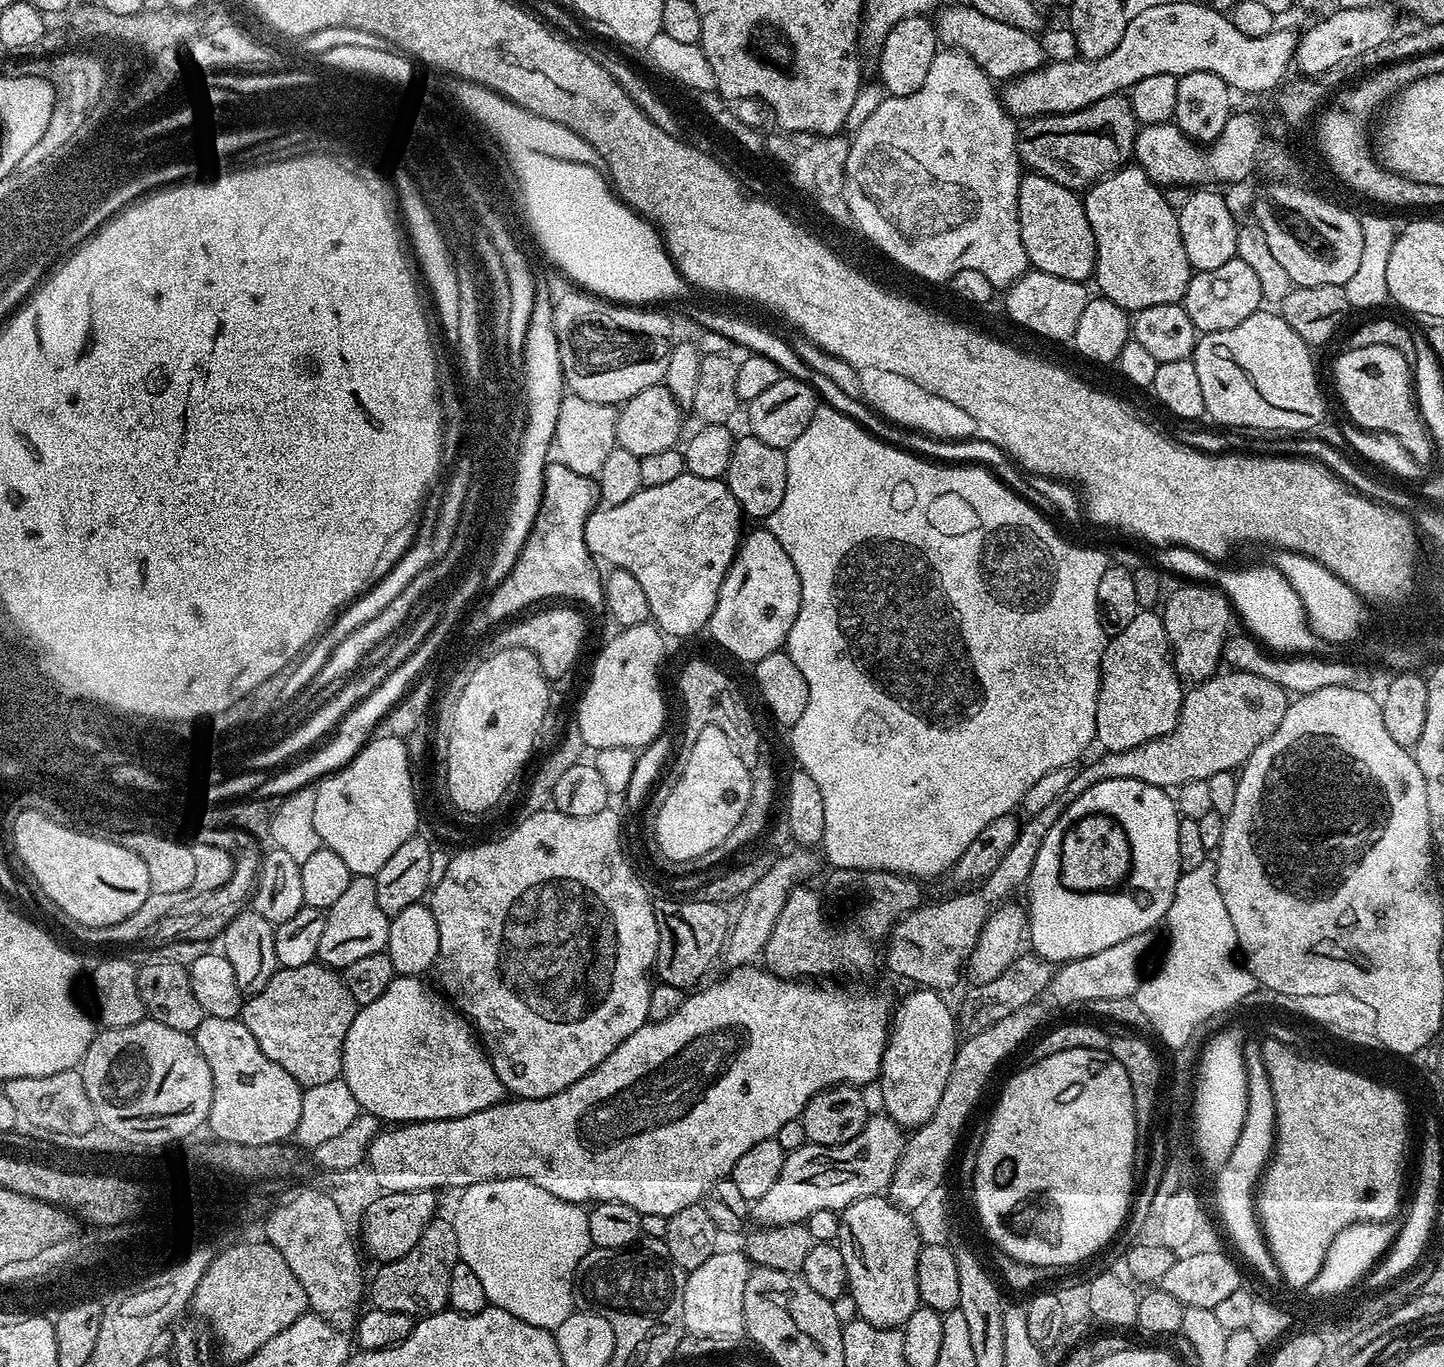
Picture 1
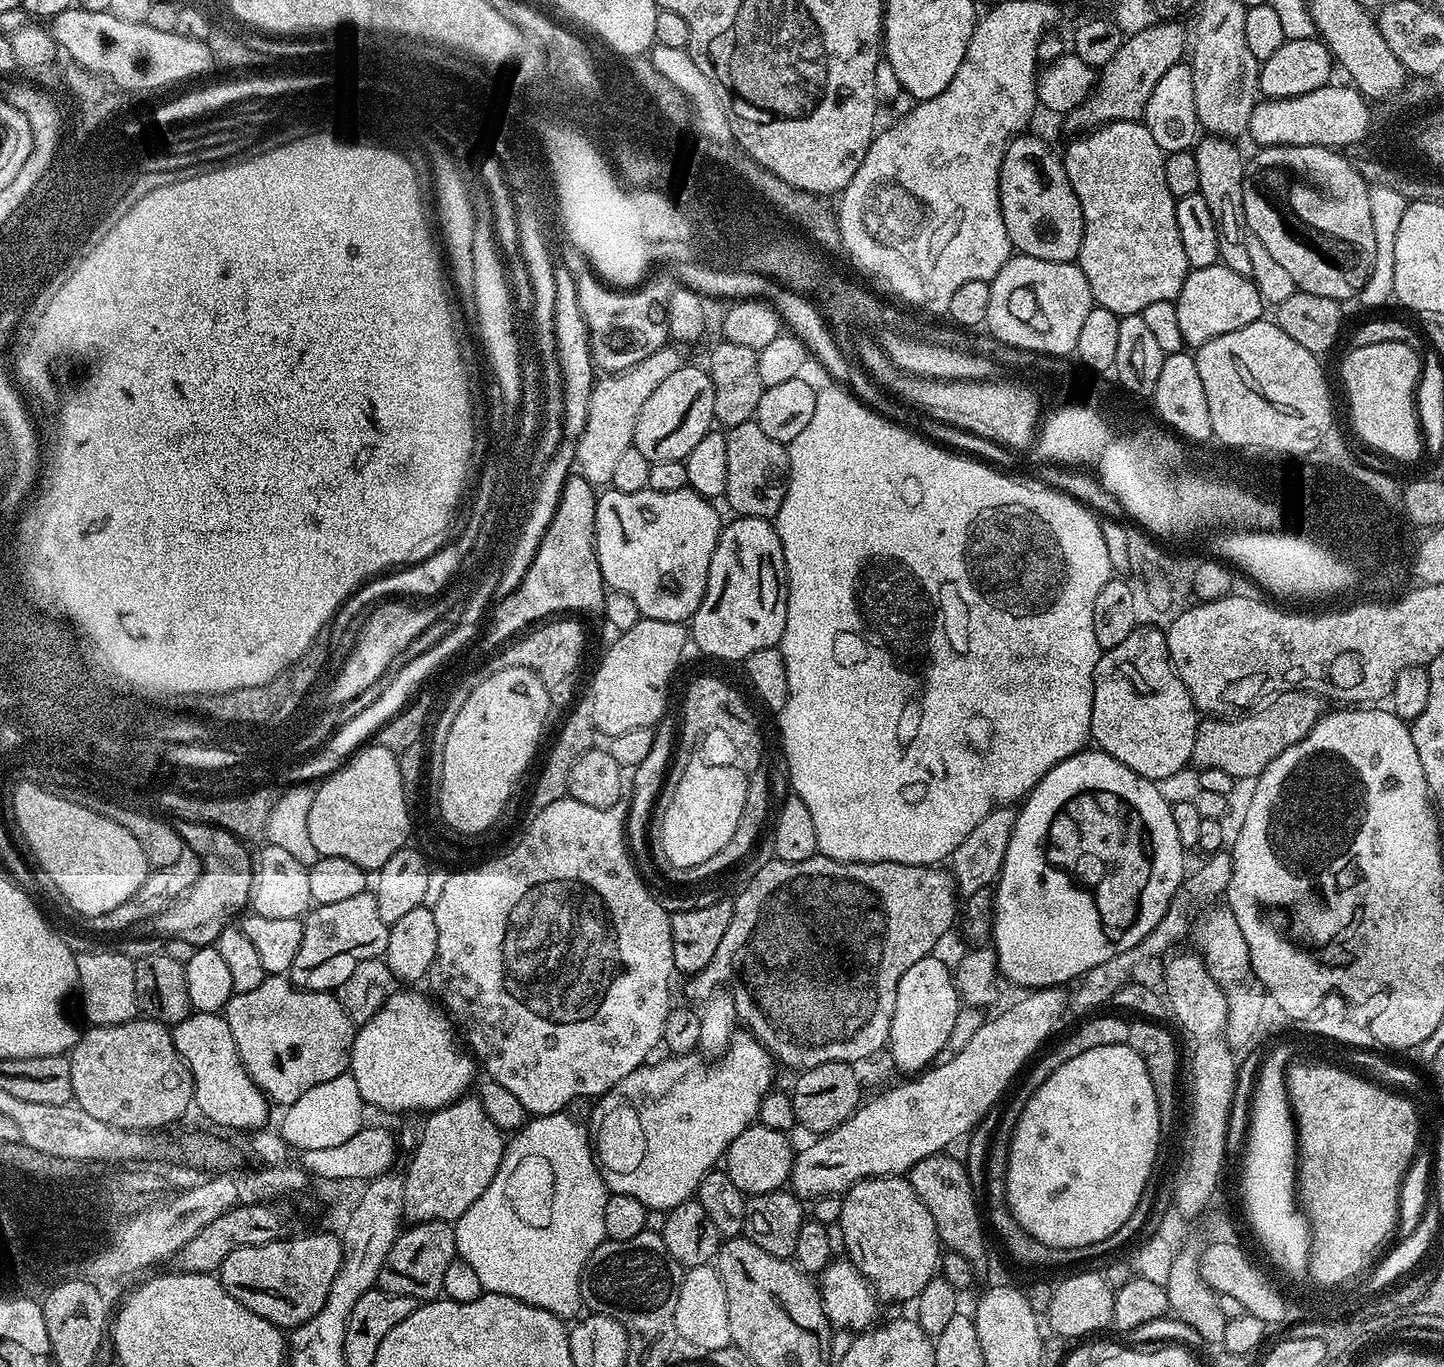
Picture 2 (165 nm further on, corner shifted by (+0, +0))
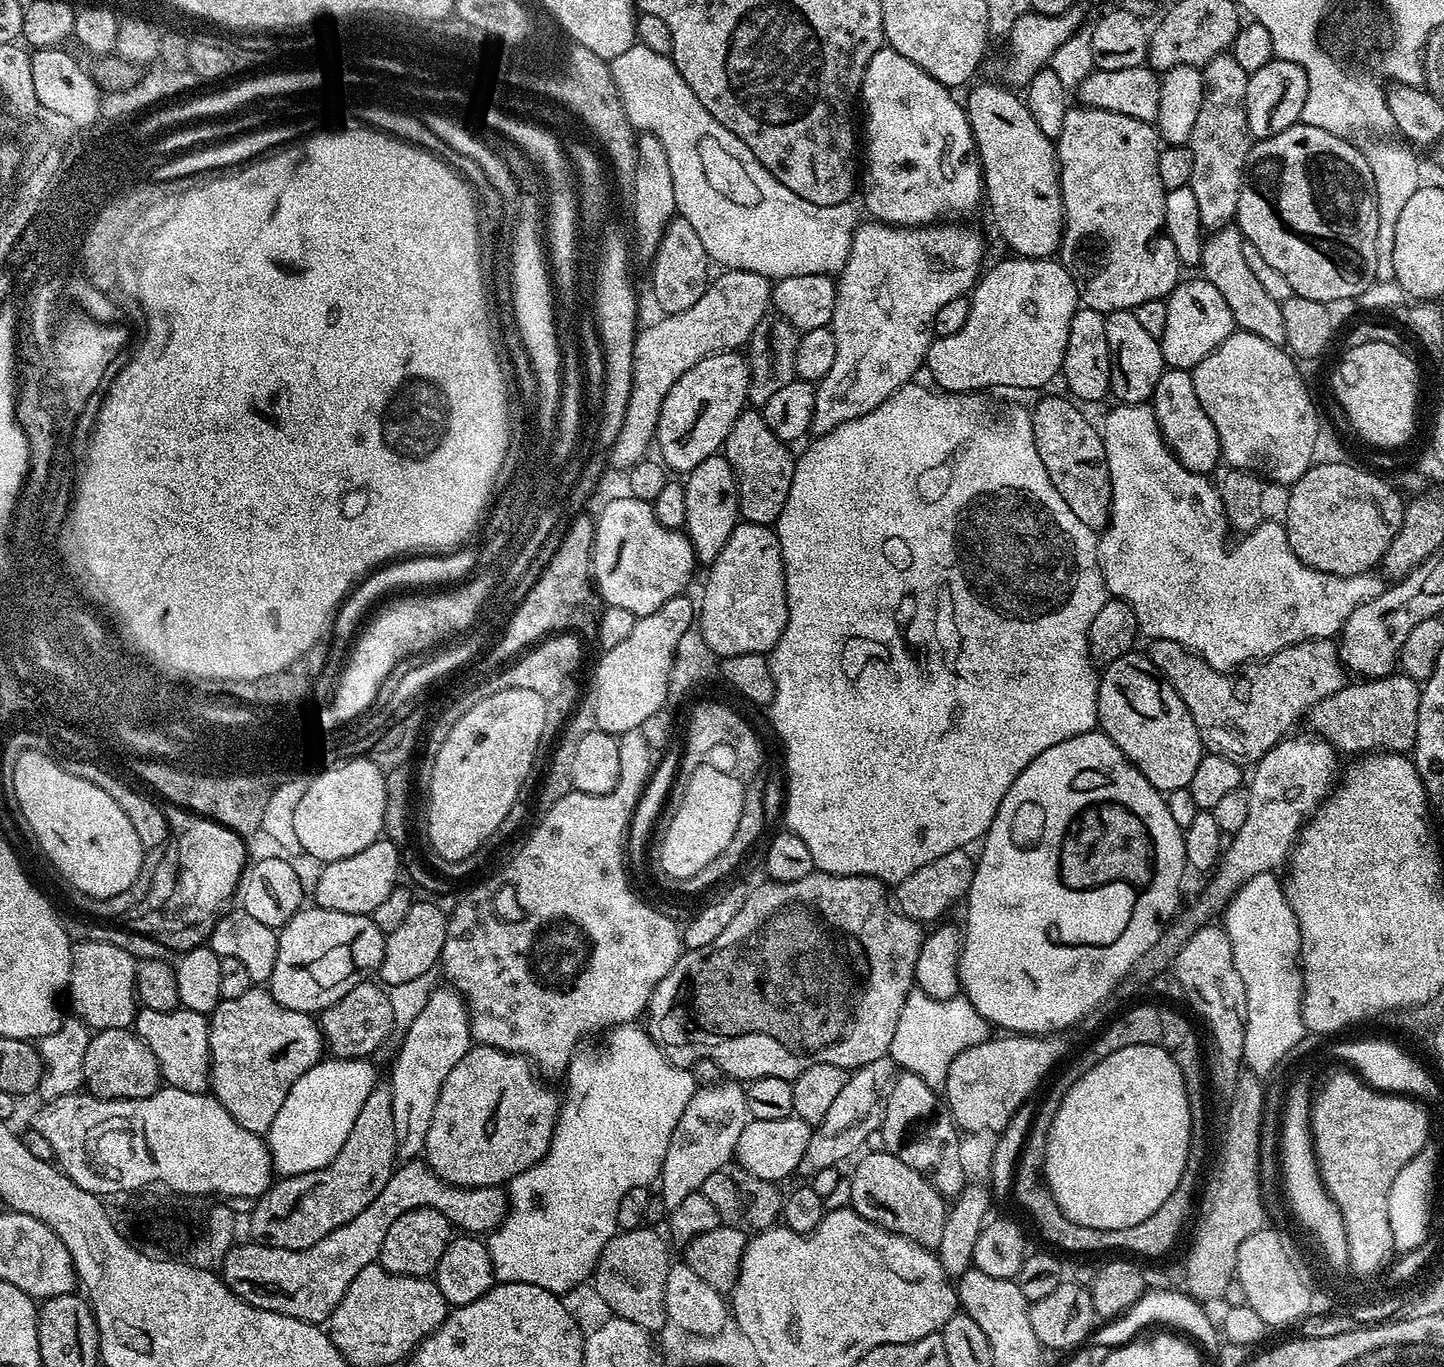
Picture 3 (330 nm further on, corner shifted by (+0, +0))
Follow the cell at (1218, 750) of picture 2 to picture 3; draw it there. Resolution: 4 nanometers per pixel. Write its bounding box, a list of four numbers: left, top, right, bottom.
[1310,674,1421,754]

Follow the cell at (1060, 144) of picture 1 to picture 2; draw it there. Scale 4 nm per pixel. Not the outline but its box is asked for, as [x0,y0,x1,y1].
[1066,20,1190,134]

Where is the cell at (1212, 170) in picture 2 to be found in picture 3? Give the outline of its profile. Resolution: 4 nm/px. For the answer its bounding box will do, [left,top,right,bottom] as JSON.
[1199,222,1286,345]

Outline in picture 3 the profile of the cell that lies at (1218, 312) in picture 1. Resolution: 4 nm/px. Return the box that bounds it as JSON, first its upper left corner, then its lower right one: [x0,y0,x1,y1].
[1158,278,1234,370]

